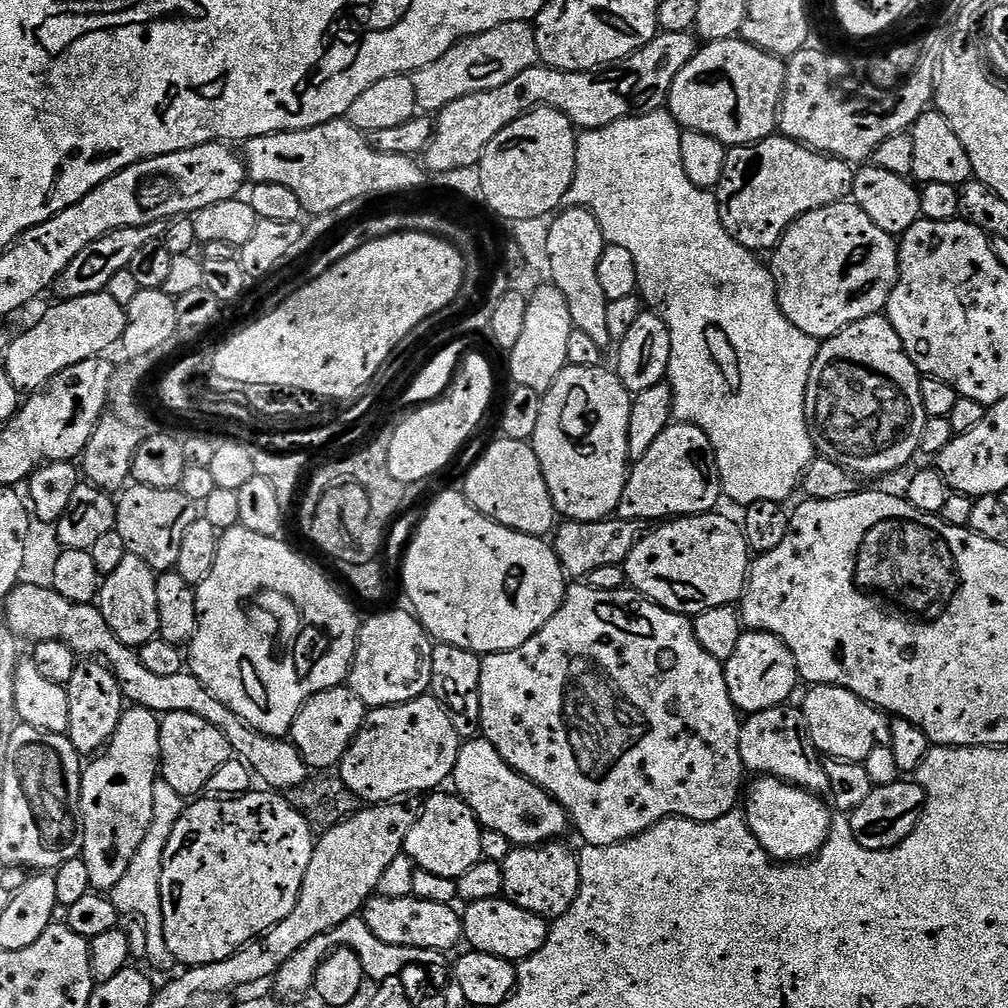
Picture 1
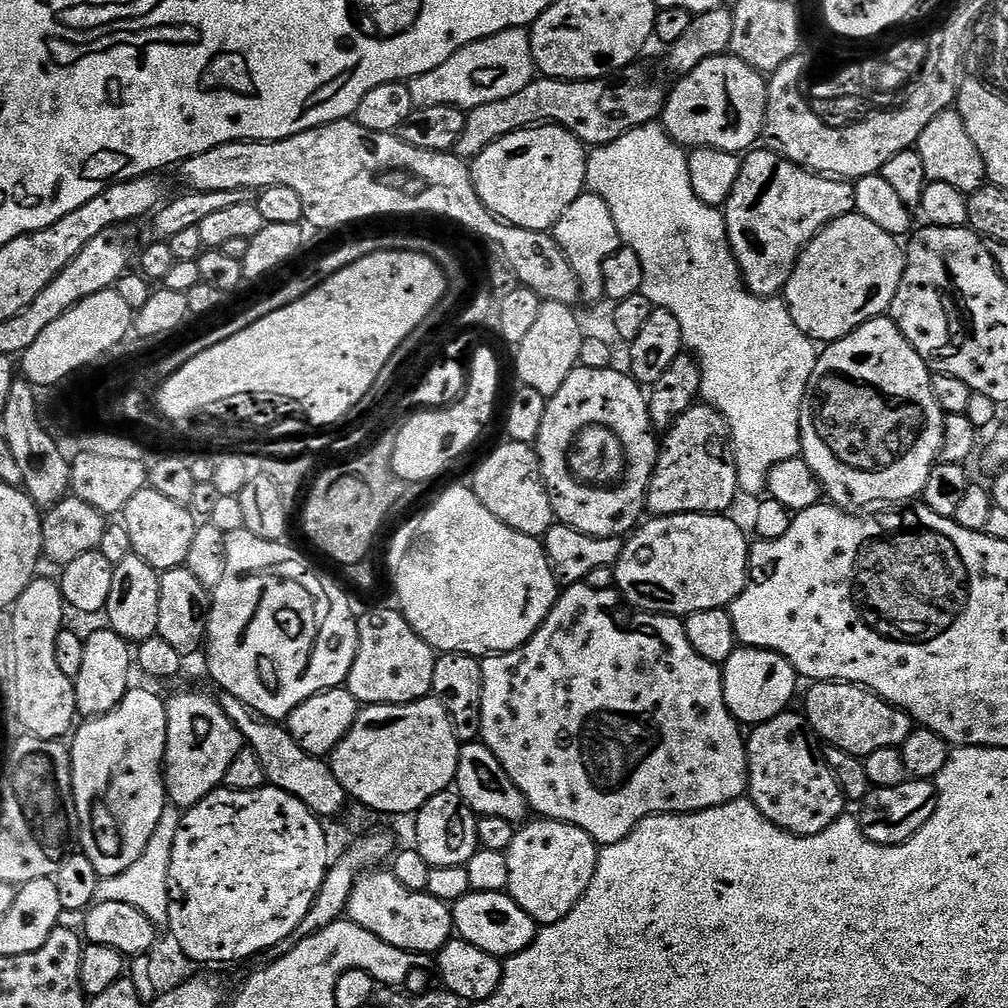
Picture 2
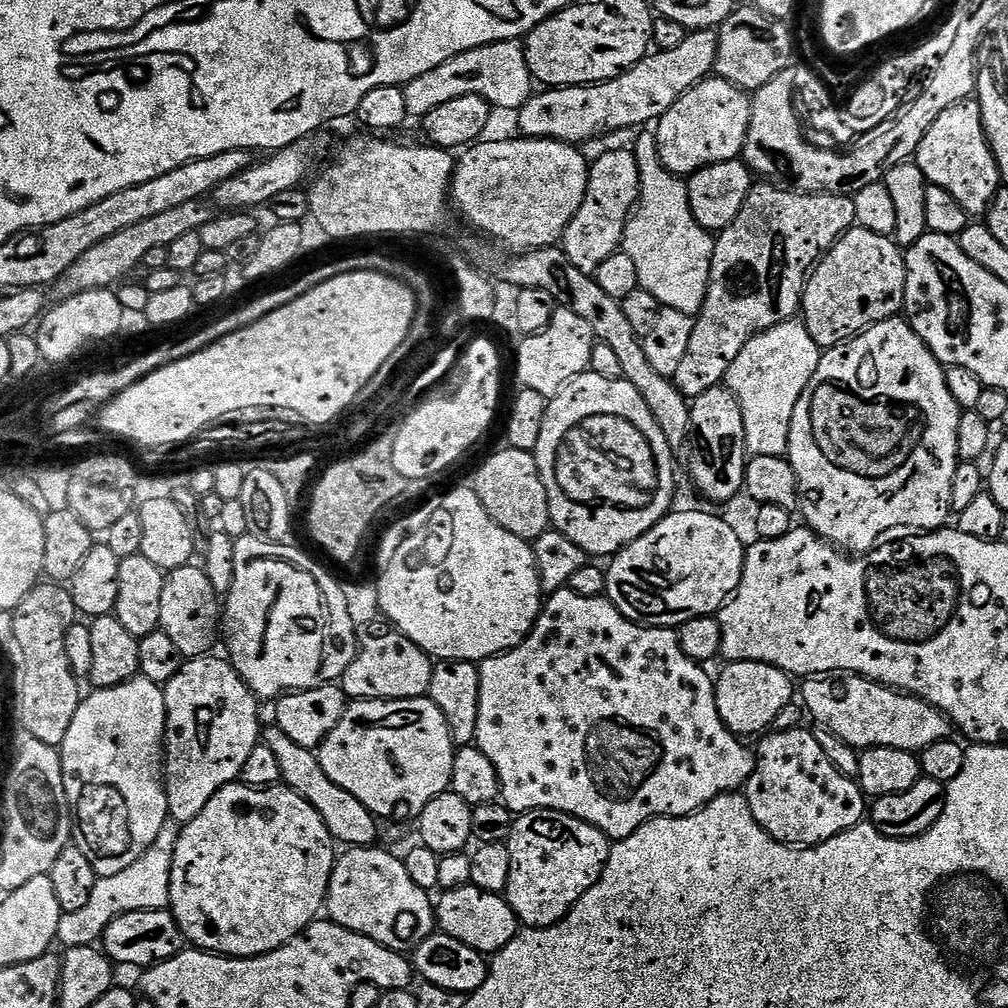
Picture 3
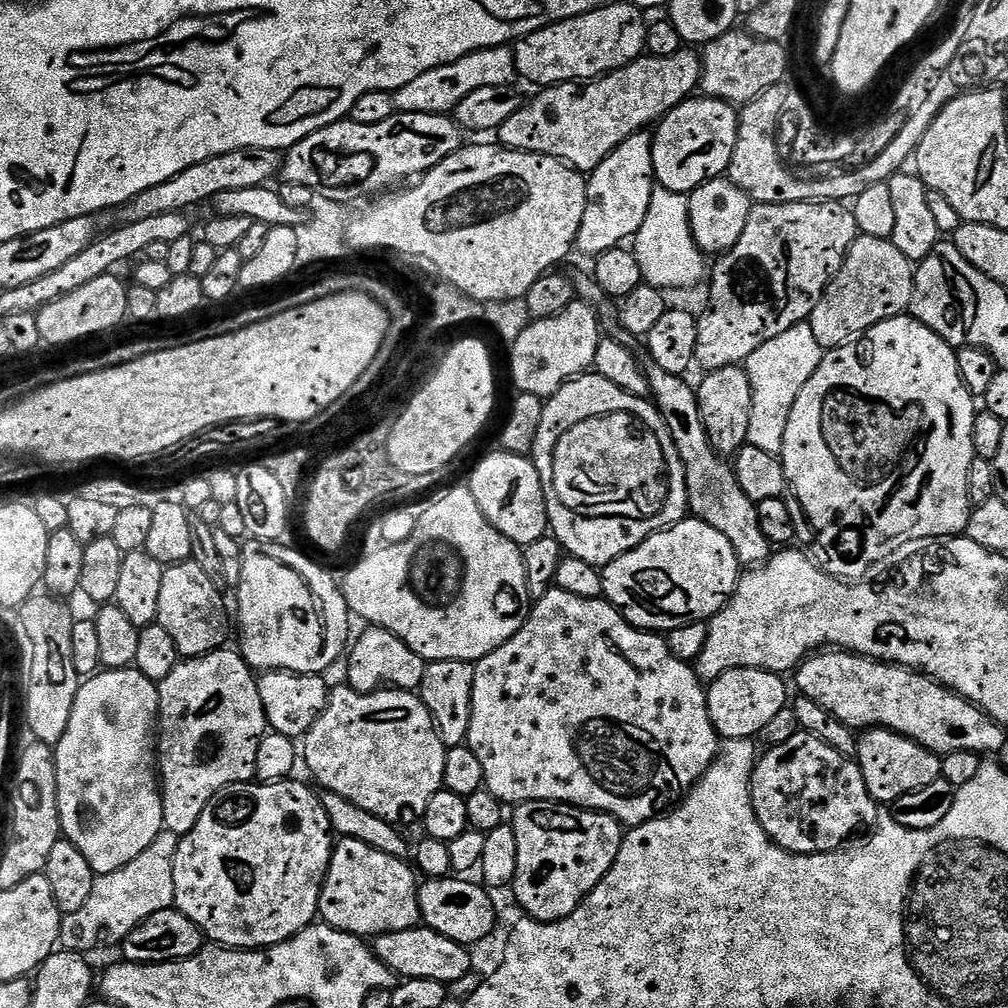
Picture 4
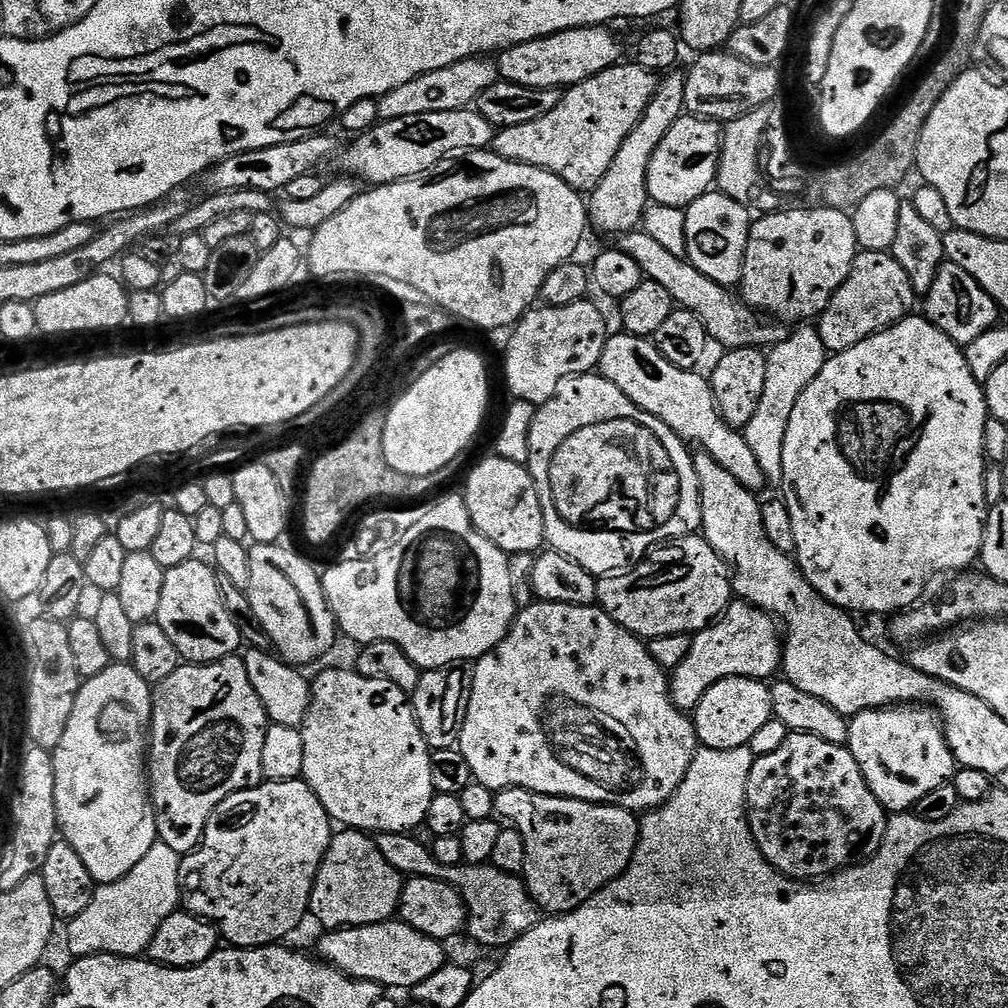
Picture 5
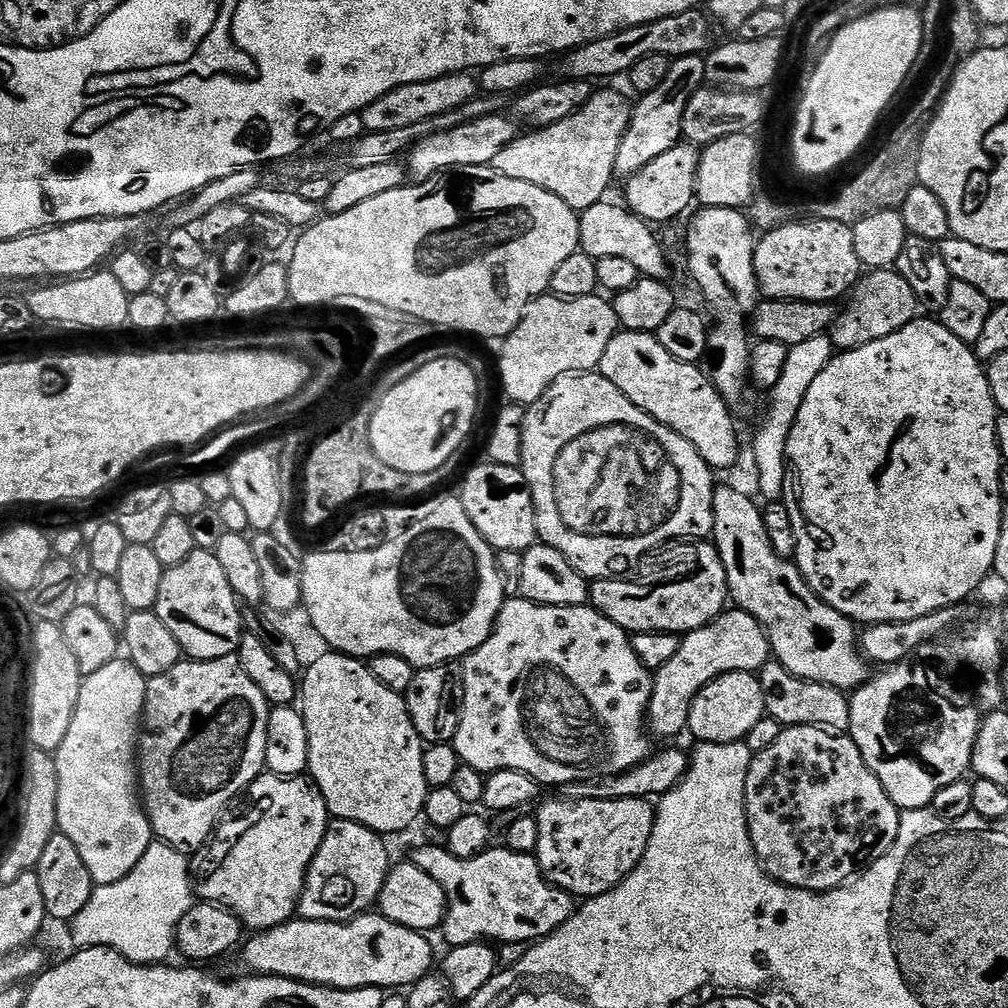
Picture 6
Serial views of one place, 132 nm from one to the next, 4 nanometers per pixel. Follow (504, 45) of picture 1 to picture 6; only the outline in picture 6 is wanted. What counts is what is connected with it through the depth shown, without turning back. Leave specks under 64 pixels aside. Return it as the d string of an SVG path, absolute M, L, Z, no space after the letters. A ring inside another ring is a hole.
M452 72L449 76L439 76L426 82L398 86L363 109L364 127L370 132L385 132L398 130L398 126L414 126L414 122L422 122L426 118L434 118L440 113L461 108L477 94L477 77L468 72Z

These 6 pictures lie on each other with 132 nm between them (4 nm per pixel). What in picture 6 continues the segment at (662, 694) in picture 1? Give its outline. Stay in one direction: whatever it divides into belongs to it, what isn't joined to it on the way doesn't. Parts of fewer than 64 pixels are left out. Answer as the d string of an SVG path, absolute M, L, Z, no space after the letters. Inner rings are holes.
M523 598L505 599L504 605L500 607L496 623L492 625L490 638L486 638L486 642L482 642L482 646L478 646L478 650L474 650L469 656L464 657L462 675L464 677L462 710L456 736L450 743L460 755L461 761L470 765L474 770L485 774L514 770L526 774L540 786L544 786L544 784L563 786L579 780L596 782L601 778L619 776L620 773L628 772L634 766L641 764L650 755L649 737L646 735L644 727L648 703L652 697L653 673L644 668L633 654L629 633L610 622L608 618L591 606L563 608L562 606L535 604Z

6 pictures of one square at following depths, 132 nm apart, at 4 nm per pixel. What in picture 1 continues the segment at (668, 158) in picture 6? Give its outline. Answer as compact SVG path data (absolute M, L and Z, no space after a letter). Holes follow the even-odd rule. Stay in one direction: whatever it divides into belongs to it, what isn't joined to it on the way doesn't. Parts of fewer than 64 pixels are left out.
M742 38L714 40L705 43L692 60L682 66L678 78L674 78L672 83L666 108L681 129L710 134L710 138L718 138L718 142L725 146L756 144L777 131L787 78L788 70L781 57L772 56L758 46L746 43Z

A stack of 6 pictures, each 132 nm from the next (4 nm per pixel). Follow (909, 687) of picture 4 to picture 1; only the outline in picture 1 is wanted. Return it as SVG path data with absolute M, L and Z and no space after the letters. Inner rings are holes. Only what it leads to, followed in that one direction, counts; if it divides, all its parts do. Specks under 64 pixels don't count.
M818 684L807 690L808 697L802 703L802 710L810 722L810 734L814 734L816 748L825 757L863 762L870 758L870 754L874 754L876 748L891 745L892 726L889 717L881 709L845 688Z

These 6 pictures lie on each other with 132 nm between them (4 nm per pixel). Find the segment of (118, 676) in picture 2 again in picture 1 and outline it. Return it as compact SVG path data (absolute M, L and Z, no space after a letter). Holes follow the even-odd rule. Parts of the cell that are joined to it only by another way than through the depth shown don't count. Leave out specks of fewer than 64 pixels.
M84 658L77 663L66 687L70 702L70 726L66 733L68 740L81 757L88 758L103 752L112 743L112 735L118 730L118 722L126 711L124 692L120 689L118 678L99 659Z

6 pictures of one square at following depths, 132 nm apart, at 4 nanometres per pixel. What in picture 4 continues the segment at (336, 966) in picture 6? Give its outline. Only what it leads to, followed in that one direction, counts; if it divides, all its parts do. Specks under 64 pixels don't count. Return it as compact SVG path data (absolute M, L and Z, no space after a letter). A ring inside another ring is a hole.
M427 926L375 937L374 951L379 960L400 978L434 978L450 985L472 971L469 949Z

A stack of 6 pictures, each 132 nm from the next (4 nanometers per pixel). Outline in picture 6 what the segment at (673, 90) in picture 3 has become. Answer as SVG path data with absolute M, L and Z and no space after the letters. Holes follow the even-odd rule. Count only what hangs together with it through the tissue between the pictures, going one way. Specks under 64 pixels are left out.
M593 91L588 101L547 128L525 131L510 141L492 160L492 167L510 178L549 188L576 213L601 203L616 176L618 146L628 129L633 105L619 92Z

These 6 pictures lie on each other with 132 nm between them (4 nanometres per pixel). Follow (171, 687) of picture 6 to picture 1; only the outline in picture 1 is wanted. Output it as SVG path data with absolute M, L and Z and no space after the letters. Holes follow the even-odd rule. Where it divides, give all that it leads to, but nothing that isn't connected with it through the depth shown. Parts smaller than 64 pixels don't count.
M181 712L163 713L160 722L159 775L170 786L174 786L180 796L199 797L207 789L210 778L214 778L214 770L218 770L218 766L222 766L227 760L233 759L233 756L230 742L226 742L222 730L214 730L214 726L206 722L206 718Z

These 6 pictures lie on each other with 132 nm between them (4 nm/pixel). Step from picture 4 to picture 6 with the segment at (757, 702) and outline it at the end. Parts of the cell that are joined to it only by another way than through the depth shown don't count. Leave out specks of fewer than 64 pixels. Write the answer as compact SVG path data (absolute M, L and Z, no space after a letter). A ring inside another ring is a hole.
M731 672L712 680L693 698L688 715L687 731L693 732L697 736L695 739L702 744L734 744L748 738L744 736L750 735L759 726L760 719L765 719L765 716L759 679L751 672Z

